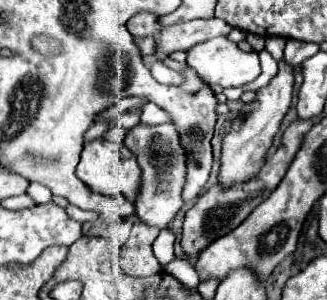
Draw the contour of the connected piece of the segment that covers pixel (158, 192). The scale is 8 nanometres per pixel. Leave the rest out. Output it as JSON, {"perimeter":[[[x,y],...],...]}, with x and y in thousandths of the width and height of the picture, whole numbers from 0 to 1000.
{"perimeter":[[[529,410],[480,423],[419,417],[388,450],[388,490],[413,510],[419,543],[431,557],[431,630],[419,663],[407,670],[413,717],[450,750],[505,763],[560,683],[554,637],[566,617],[566,570],[572,570],[572,517],[554,483],[541,423]]]}

